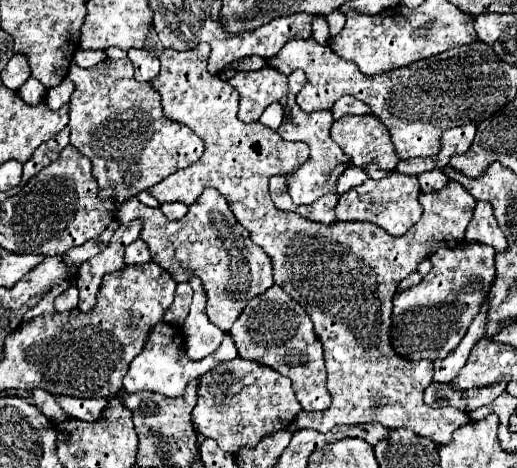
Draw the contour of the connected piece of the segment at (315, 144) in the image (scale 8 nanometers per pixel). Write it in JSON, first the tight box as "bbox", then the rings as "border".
{"bbox":[278,70,350,206],"border":[[[294,70],[288,76],[288,112],[290,112],[290,120],[284,120],[282,126],[278,128],[278,134],[284,140],[298,140],[308,144],[310,148],[310,156],[304,164],[300,164],[294,172],[286,174],[286,184],[288,184],[288,192],[290,198],[296,206],[300,204],[312,204],[314,200],[318,200],[320,196],[328,194],[328,192],[336,192],[336,180],[338,176],[350,166],[350,158],[342,152],[342,148],[338,148],[338,144],[330,138],[330,126],[334,122],[330,112],[302,112],[296,104],[296,94],[304,88],[306,84],[306,72],[304,70]]]}

